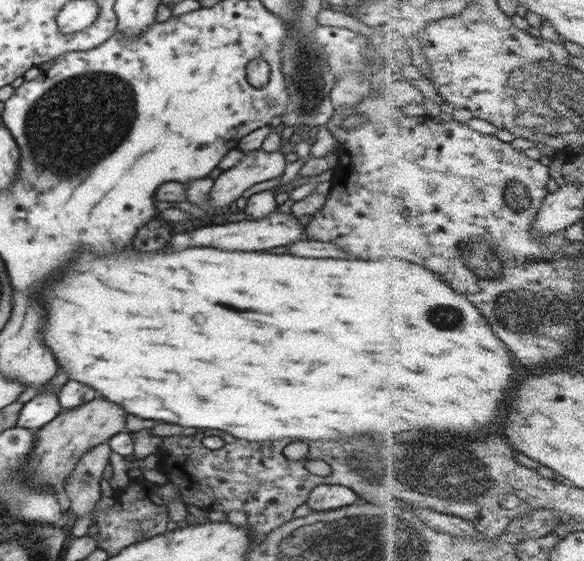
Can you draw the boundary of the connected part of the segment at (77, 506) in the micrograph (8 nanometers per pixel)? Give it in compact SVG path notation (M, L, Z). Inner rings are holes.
M107 442L87 450L78 459L72 476L68 476L63 483L71 509L78 517L92 511L100 500L100 481L112 452Z

